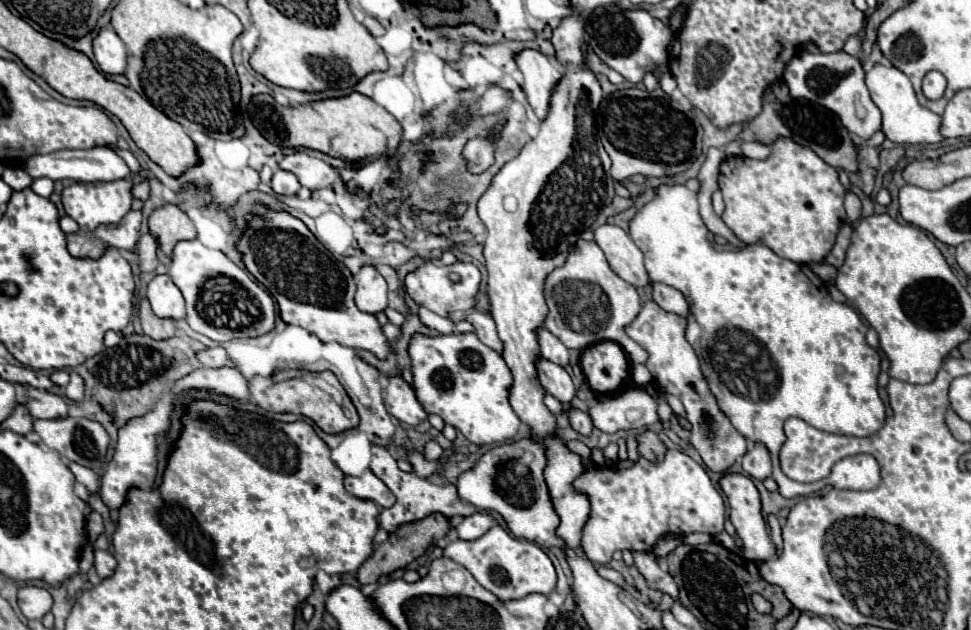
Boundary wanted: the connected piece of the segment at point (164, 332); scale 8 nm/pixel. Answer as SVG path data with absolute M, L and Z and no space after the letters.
M147 299L141 301L139 317L141 317L143 333L149 335L151 339L171 339L171 337L177 333L175 321L171 321L171 319L159 319L159 317L151 311L151 305L147 303Z

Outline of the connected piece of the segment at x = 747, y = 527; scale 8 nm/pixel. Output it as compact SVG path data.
M727 473L727 475L721 477L721 489L729 499L729 507L731 507L729 517L731 517L731 523L735 525L735 529L737 529L737 535L741 537L745 559L767 561L773 555L777 555L777 549L775 549L767 529L765 529L765 519L761 515L761 499L759 499L759 491L755 489L753 481L745 475L739 475L739 473Z

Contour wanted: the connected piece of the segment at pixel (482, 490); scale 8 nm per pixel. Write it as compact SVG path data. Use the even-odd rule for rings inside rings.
M519 439L515 443L505 443L489 449L469 471L461 473L457 479L459 499L467 501L479 509L499 513L509 531L515 537L523 537L539 547L563 547L563 541L555 535L559 525L559 517L553 511L547 483L543 479L545 469L545 449L533 439ZM529 451L533 453L533 461L529 465L521 465L521 455Z

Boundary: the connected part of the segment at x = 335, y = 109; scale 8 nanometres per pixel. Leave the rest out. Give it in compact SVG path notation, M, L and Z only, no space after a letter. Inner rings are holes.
M351 93L341 99L315 101L299 109L285 109L275 103L273 97L257 95L249 103L249 115L259 133L275 145L307 147L349 163L357 163L361 159L381 159L387 151L397 149L401 143L401 123L361 93Z

